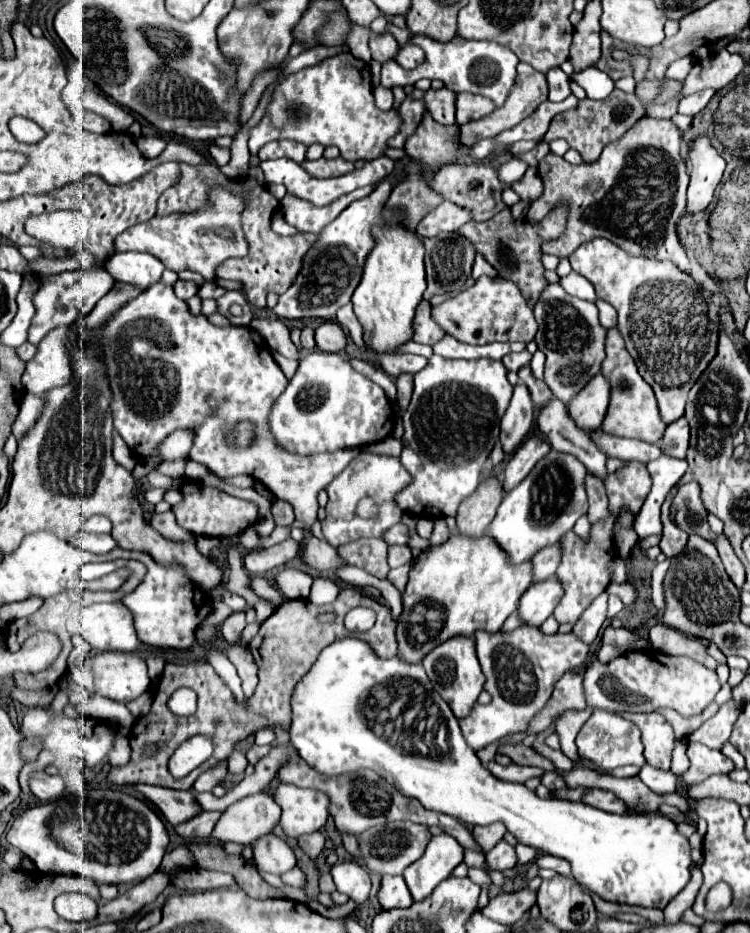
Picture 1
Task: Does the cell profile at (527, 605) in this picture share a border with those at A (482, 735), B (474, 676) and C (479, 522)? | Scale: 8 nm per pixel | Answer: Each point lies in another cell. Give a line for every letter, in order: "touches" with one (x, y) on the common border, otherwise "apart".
A: touches (529, 626)
B: apart
C: apart

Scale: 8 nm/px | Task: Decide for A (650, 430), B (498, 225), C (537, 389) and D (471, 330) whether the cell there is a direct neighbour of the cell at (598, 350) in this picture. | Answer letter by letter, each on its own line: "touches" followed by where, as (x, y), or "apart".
A: touches (604, 351)
B: touches (540, 294)
C: touches (548, 387)
D: touches (536, 323)

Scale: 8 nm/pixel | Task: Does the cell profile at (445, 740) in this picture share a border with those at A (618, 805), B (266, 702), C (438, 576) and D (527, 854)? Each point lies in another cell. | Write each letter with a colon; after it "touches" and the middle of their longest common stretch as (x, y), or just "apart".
A: touches (603, 809)
B: touches (316, 660)
C: touches (408, 662)
D: touches (529, 846)

